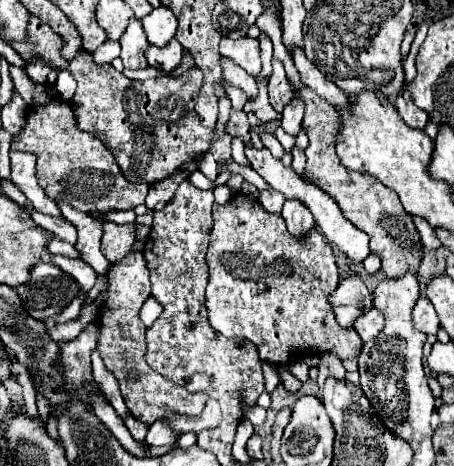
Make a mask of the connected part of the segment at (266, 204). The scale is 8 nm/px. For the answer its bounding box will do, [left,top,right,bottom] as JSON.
[259,190,285,214]

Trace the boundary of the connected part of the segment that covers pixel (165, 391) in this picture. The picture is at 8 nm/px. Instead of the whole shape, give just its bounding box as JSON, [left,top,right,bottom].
[97,252,207,424]

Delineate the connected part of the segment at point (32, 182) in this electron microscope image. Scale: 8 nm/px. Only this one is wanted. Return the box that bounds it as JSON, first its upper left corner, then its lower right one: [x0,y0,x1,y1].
[11,152,61,216]

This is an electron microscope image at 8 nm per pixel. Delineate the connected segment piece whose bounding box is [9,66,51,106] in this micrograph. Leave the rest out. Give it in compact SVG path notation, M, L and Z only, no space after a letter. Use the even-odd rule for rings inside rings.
M11 66L9 68L11 72L11 80L13 80L13 86L15 90L23 96L23 100L29 104L29 106L39 106L39 104L45 104L49 102L49 90L41 84L33 84L29 82L27 74L23 68L17 68L17 66Z

